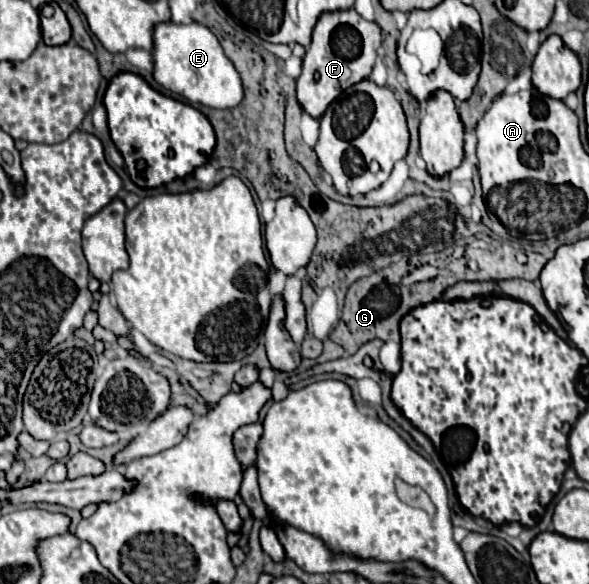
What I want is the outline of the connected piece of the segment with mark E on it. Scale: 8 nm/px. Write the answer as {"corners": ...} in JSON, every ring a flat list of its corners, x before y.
{"corners":[[160,22,154,26,154,80,186,98,188,102,204,104,210,108,234,108,242,100,242,82,232,66,232,62,224,56,224,50,218,38,202,24,174,24]]}

